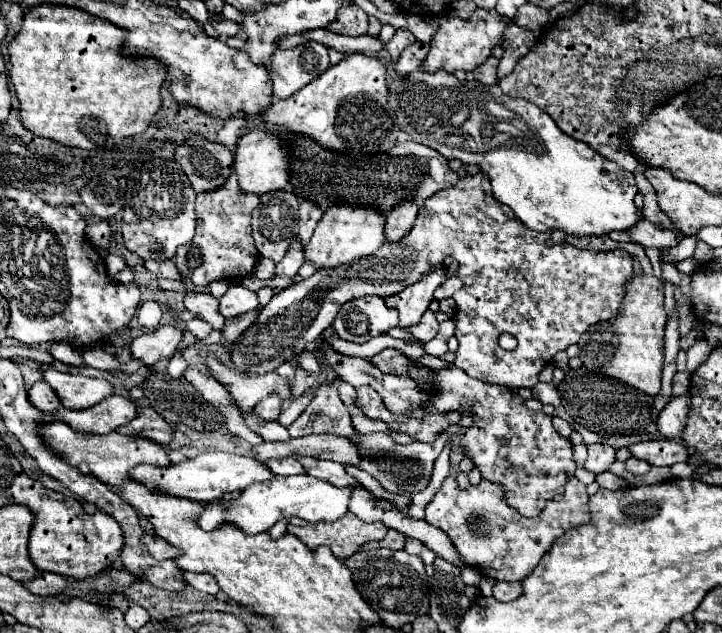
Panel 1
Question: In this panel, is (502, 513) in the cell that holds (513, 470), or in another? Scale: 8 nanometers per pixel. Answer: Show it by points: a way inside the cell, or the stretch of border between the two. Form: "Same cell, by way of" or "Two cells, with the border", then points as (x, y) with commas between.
Two cells, with the border (482, 480), (492, 481), (492, 484), (500, 485), (507, 503), (512, 508), (515, 508), (516, 512), (521, 513), (525, 517), (536, 517), (544, 509)

